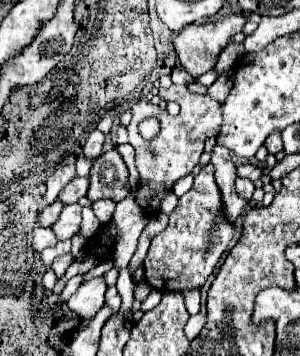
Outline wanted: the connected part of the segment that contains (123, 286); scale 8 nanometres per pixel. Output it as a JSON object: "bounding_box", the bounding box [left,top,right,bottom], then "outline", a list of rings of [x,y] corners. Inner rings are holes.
{"bounding_box":[117,270,135,313],"outline":[[[121,270],[119,272],[119,280],[117,280],[117,290],[121,294],[122,304],[119,309],[119,313],[123,313],[126,310],[129,310],[135,302],[133,298],[133,282],[131,282],[131,274],[129,270]]]}

